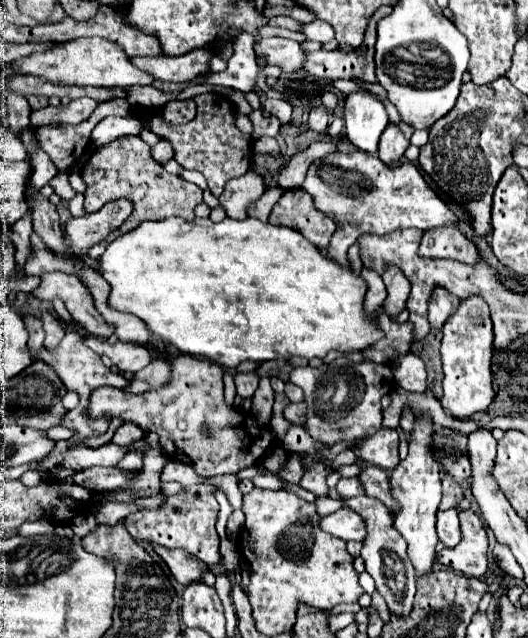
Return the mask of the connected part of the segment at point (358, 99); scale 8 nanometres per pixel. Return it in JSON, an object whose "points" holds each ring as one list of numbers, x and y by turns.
{"points":[[350,93,346,97,344,135,356,149,374,155,386,125,388,115,384,105,370,93]]}

